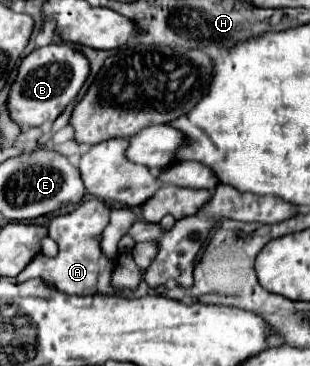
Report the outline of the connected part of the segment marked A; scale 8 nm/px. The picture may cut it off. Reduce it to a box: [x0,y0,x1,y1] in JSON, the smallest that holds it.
[17,200,115,294]

